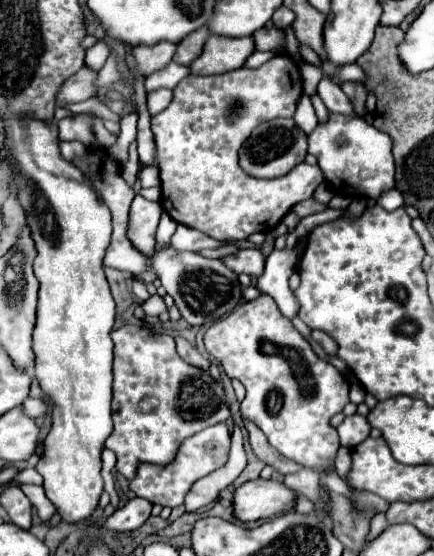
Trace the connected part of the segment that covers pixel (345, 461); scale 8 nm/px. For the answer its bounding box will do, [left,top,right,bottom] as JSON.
[334,446,352,482]

